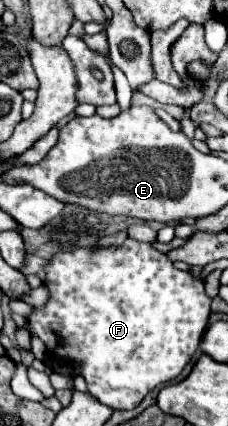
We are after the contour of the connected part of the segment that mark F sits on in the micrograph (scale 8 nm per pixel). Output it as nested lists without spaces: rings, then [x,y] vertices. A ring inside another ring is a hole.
[[[131,238],[119,248],[77,248],[53,256],[47,266],[45,286],[51,298],[45,308],[29,316],[29,332],[39,336],[55,358],[81,362],[87,390],[115,410],[139,406],[149,390],[177,378],[197,352],[211,314],[211,298],[205,294],[203,282],[191,278],[189,272],[173,268],[171,260],[163,252],[153,250],[151,244]]]

